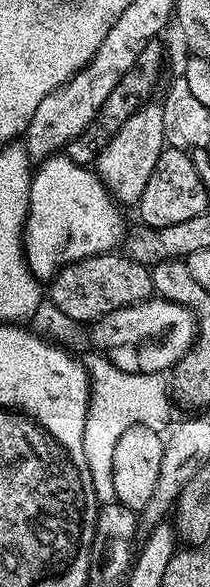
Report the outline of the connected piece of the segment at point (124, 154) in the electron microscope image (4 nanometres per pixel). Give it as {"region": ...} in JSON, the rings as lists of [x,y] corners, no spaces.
{"region":[[[148,102],[142,104],[131,117],[113,134],[113,138],[100,150],[97,157],[97,171],[100,180],[107,185],[108,192],[120,205],[138,205],[149,177],[153,175],[153,166],[161,158],[166,145],[165,125],[161,119],[162,103]]]}

